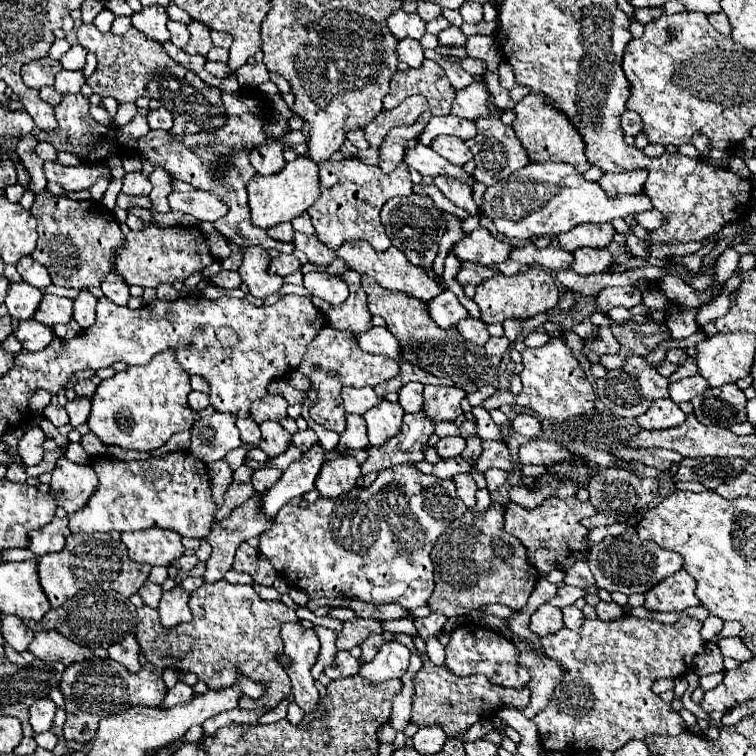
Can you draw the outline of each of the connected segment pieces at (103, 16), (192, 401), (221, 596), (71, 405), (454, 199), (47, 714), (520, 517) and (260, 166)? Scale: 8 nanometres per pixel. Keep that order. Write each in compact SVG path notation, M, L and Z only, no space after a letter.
M104 8L96 18L94 18L94 26L100 30L100 32L108 32L110 30L110 26L112 26L112 22L114 22L114 14L108 10L108 8Z
M192 390L192 392L188 394L188 404L190 404L190 408L192 408L194 412L200 412L200 410L204 410L204 408L210 404L210 400L208 400L206 394Z
M224 578L214 582L214 584L202 584L198 590L192 592L190 598L190 608L192 608L192 622L188 624L178 624L172 626L172 630L164 630L160 624L160 616L156 610L142 606L136 610L138 614L138 628L134 632L136 642L140 644L140 652L144 658L156 666L158 670L178 670L178 672L194 672L198 680L202 680L210 690L220 690L226 686L232 686L238 674L248 676L254 682L266 682L266 694L262 698L252 700L252 698L240 698L238 708L246 710L274 710L284 698L291 694L291 683L286 670L280 666L278 658L284 654L282 638L280 638L280 628L284 622L294 622L296 612L288 606L284 606L280 600L264 600L256 594L252 586L234 586L228 584Z
M76 396L72 402L68 402L66 410L68 410L68 416L70 416L70 424L76 428L80 424L84 424L88 420L88 414L90 414L90 398L82 398L82 396Z
M438 176L438 178L434 178L434 186L436 186L454 206L464 208L470 216L478 214L478 206L476 206L474 196L472 196L472 184L458 182L456 178Z
M40 698L30 706L30 724L32 724L32 732L34 734L42 734L46 730L52 728L54 722L54 712L56 712L56 704L50 698Z
M546 498L546 502L542 502L540 506L526 510L522 506L518 506L516 502L508 502L504 508L504 530L512 536L516 536L524 546L526 546L526 554L530 564L536 566L540 576L546 576L550 570L570 570L574 566L574 562L578 560L588 560L588 550L590 550L590 542L588 542L588 534L590 530L584 528L580 524L582 518L594 516L596 510L594 506L586 500L578 500L574 498Z
M272 142L268 146L260 146L250 152L250 162L260 176L270 176L284 168L286 162L282 158L282 148L284 146L280 142Z

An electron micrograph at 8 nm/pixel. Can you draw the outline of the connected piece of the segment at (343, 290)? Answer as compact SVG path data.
M308 272L304 274L304 288L312 292L312 296L322 298L330 304L342 304L348 298L348 286L340 276L332 276L328 272Z

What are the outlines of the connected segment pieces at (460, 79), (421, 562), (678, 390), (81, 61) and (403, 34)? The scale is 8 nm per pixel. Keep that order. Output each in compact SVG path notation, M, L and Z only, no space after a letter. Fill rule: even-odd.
M438 56L436 60L438 60L438 64L444 68L450 84L452 84L456 90L460 90L460 88L464 88L464 86L470 86L472 82L484 82L482 76L472 76L472 74L468 74L466 70L462 70L456 62L452 62L452 60L448 60L448 58Z
M400 464L400 466L394 466L394 468L388 468L388 470L382 470L376 478L376 482L368 488L354 488L350 490L348 494L344 496L338 496L338 498L318 498L316 502L308 504L308 508L298 508L298 506L282 506L282 510L274 516L274 522L272 522L272 528L262 532L262 536L258 538L260 542L260 552L272 562L272 566L278 570L278 574L288 580L294 588L300 588L308 594L308 598L356 598L356 600L362 600L362 602L370 602L370 604L388 604L388 602L396 602L400 606L404 606L406 610L412 610L412 608L418 608L418 606L426 606L432 590L434 590L434 564L430 560L430 550L434 546L434 542L438 540L438 536L450 526L450 522L458 520L468 508L464 506L464 503L456 495L454 480L440 480L436 476L428 476L428 474L422 474L416 470L414 464Z
M692 376L692 378L682 378L670 384L668 388L670 388L670 398L676 404L680 404L680 402L690 402L698 394L702 394L708 388L708 382L702 376Z
M72 46L62 58L60 58L64 70L82 70L86 64L86 50L82 46Z
M402 10L394 12L388 18L388 28L390 28L390 32L398 40L404 40L404 38L416 38L416 40L420 40L424 36L424 32L426 32L424 20L418 18L418 14L406 14Z

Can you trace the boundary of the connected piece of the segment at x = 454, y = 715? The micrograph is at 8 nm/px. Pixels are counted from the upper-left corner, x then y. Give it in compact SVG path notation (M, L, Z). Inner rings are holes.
M430 660L414 676L414 696L412 696L412 718L410 722L418 728L440 726L448 738L454 738L466 732L478 720L492 720L502 708L518 708L524 710L526 702L530 702L530 688L524 686L520 690L494 686L482 674L466 676L472 678L472 684L462 680L462 676L452 674L446 666L436 666Z

